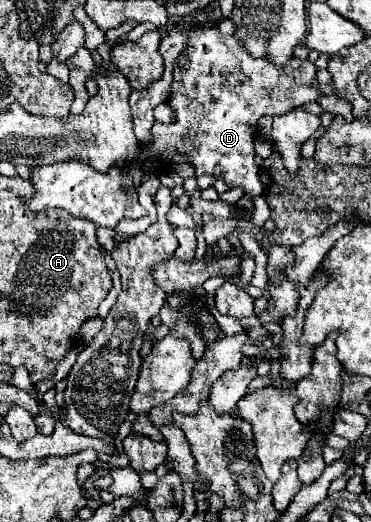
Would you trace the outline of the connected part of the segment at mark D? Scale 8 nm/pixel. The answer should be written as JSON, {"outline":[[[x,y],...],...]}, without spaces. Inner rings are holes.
{"outline":[[[215,26],[211,28],[197,28],[187,32],[187,46],[175,62],[173,70],[173,84],[169,106],[177,112],[175,124],[153,124],[151,128],[151,144],[143,146],[141,156],[151,156],[149,160],[137,160],[129,166],[131,180],[141,184],[141,178],[147,170],[161,172],[165,166],[171,164],[175,154],[187,156],[187,160],[195,168],[195,176],[209,174],[213,178],[221,178],[229,188],[241,188],[249,196],[259,196],[263,192],[263,184],[259,182],[259,166],[255,164],[255,150],[253,140],[257,132],[257,122],[261,116],[279,116],[289,112],[301,104],[315,102],[319,98],[319,88],[315,80],[315,64],[309,60],[291,58],[287,64],[271,64],[263,58],[253,58],[235,36],[221,34]]]}

